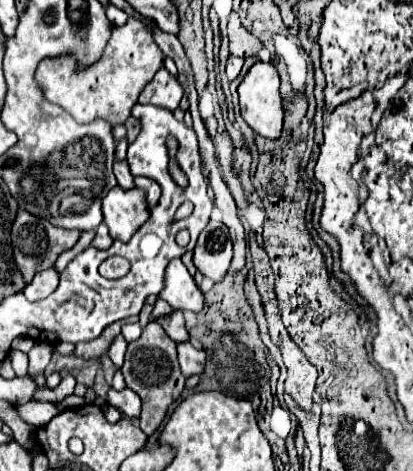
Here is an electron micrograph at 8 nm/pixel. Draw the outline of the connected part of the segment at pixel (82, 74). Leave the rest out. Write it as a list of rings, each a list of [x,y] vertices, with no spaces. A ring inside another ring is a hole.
[[[129,18],[125,26],[113,28],[111,40],[97,64],[79,70],[71,56],[49,58],[38,64],[35,78],[42,87],[45,99],[59,104],[77,122],[105,118],[113,126],[117,126],[129,118],[131,108],[141,94],[141,88],[155,76],[161,66],[163,52],[155,44],[151,30],[143,22]]]

